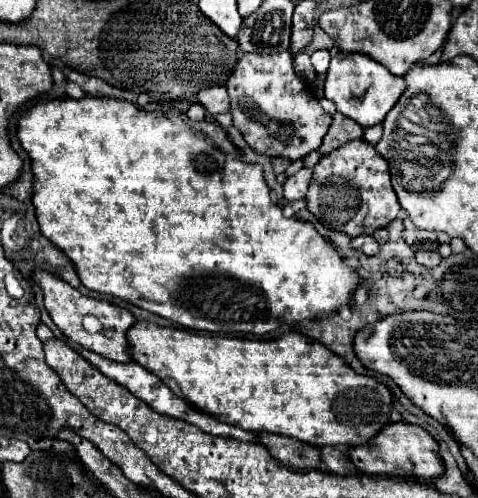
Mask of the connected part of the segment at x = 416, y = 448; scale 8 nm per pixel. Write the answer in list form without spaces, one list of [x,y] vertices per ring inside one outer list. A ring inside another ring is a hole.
[[[390,424],[378,436],[372,438],[366,446],[350,448],[348,456],[356,464],[356,468],[364,474],[398,474],[398,476],[412,476],[416,480],[432,482],[444,476],[444,462],[438,454],[438,442],[416,424]]]

